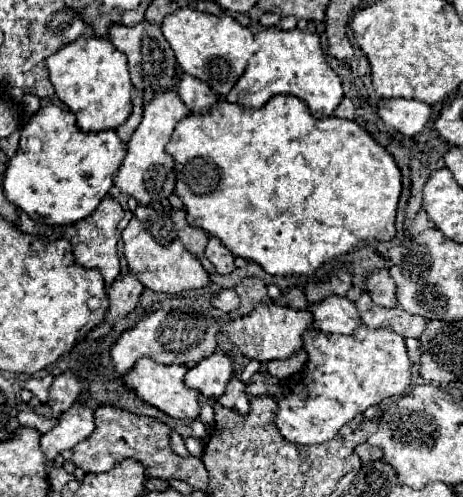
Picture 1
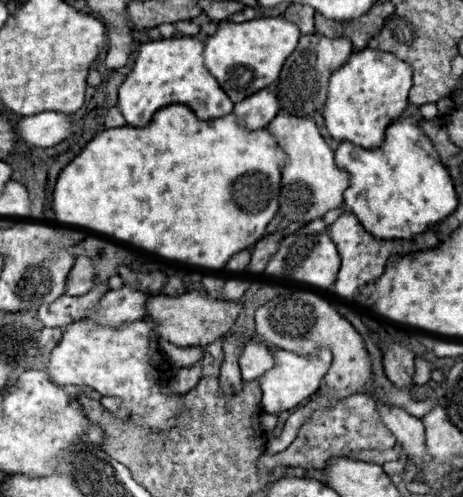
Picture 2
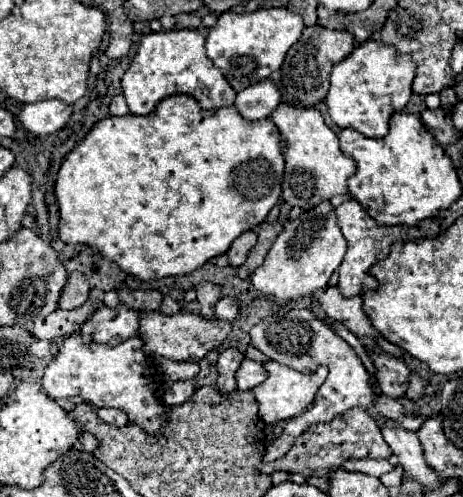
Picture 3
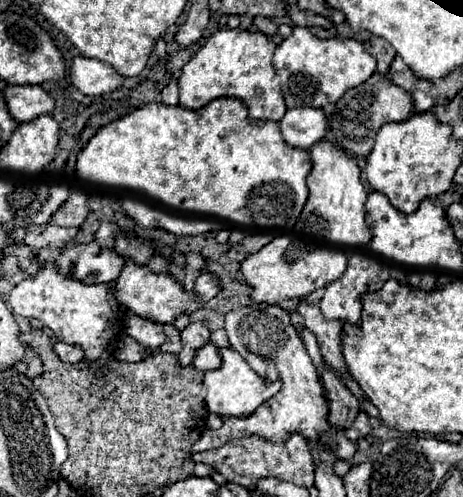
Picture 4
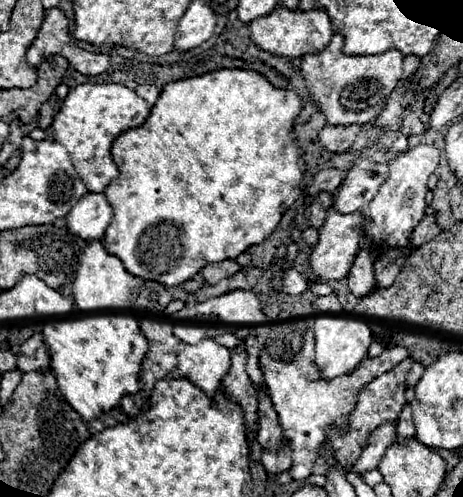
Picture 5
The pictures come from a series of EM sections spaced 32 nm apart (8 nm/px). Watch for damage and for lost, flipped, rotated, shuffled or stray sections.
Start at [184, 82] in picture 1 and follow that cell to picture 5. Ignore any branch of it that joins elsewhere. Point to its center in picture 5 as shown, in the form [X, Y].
[90, 217]

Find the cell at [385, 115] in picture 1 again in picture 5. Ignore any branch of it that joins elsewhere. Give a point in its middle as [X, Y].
[199, 21]

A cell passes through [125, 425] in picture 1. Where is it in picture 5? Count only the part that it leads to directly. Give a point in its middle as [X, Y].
[382, 401]

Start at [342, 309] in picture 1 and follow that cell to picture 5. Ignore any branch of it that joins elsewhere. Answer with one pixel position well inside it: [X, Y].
[361, 183]

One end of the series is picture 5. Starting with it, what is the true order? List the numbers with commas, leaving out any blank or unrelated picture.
5, 4, 3, 2, 1

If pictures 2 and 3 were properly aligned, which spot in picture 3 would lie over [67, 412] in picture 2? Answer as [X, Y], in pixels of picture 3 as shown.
[63, 424]

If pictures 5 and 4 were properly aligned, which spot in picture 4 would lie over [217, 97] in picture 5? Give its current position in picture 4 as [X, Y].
[121, 147]

